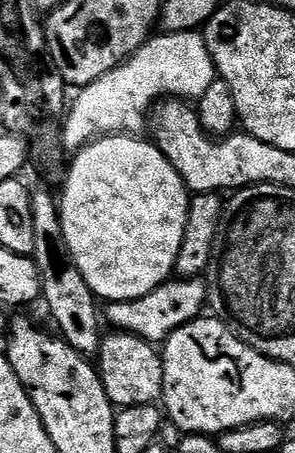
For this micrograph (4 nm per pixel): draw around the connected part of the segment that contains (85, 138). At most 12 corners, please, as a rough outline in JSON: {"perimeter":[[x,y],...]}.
{"perimeter":[[202,34],[148,38],[78,92],[74,153],[138,132],[160,97],[198,101],[217,78]]}

